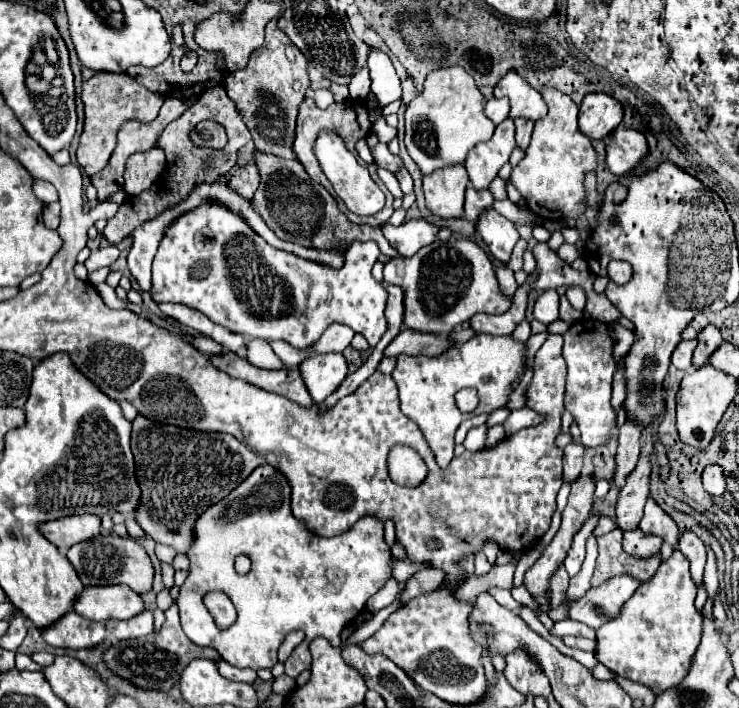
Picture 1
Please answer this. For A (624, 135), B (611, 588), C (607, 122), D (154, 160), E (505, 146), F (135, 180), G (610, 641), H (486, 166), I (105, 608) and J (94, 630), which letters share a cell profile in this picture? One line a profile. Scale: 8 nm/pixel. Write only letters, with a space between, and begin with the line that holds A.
A
B
C
D F
E H
G
I
J

